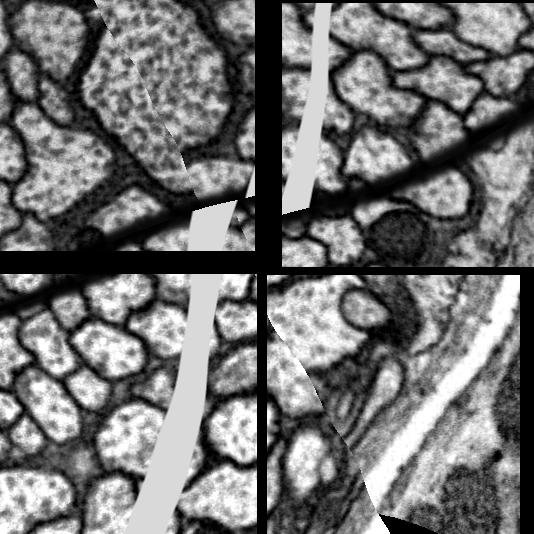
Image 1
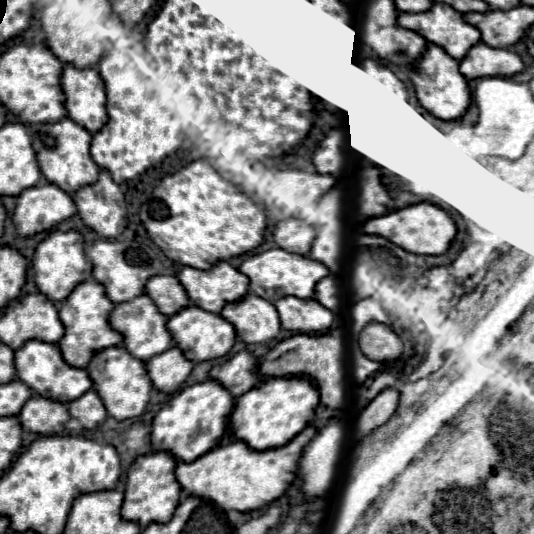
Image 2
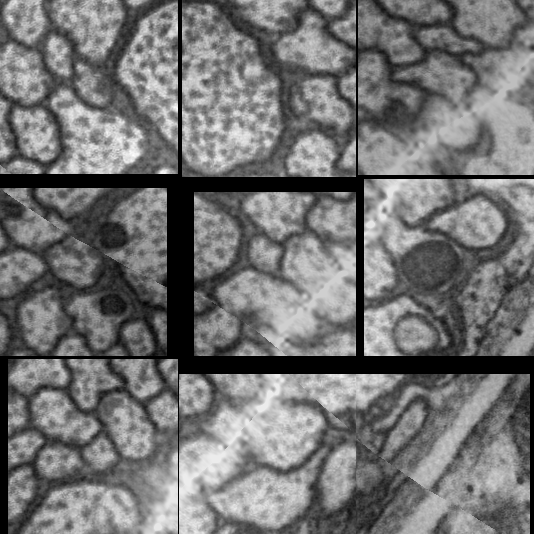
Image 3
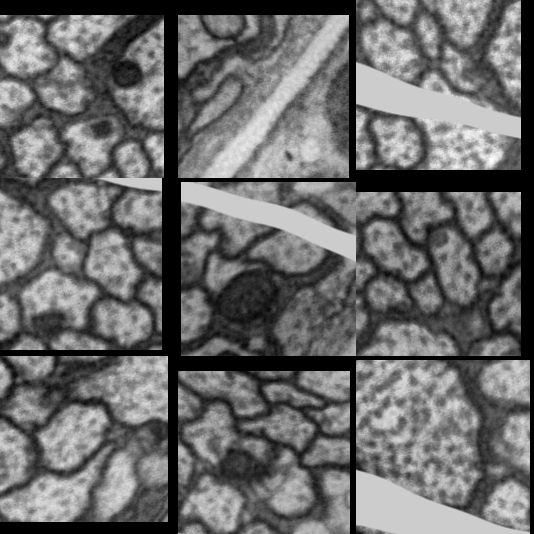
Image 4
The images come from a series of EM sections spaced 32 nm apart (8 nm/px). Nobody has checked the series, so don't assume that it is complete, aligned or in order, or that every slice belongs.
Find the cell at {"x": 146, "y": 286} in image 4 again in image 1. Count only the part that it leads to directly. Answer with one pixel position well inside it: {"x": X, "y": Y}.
{"x": 341, "y": 234}

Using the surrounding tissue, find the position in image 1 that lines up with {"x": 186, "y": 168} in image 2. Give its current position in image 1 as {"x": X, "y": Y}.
{"x": 121, "y": 194}

